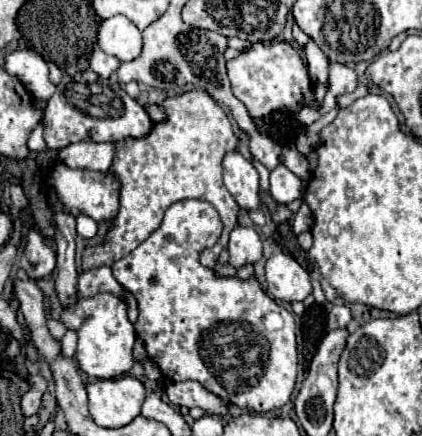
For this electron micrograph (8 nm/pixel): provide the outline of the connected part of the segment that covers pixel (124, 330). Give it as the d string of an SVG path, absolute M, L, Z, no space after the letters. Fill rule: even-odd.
M99 294L97 298L85 300L79 298L73 307L63 308L60 321L77 330L79 344L77 344L77 360L79 368L89 378L119 378L127 374L133 366L133 342L135 342L135 328L127 320L127 306L113 294Z

